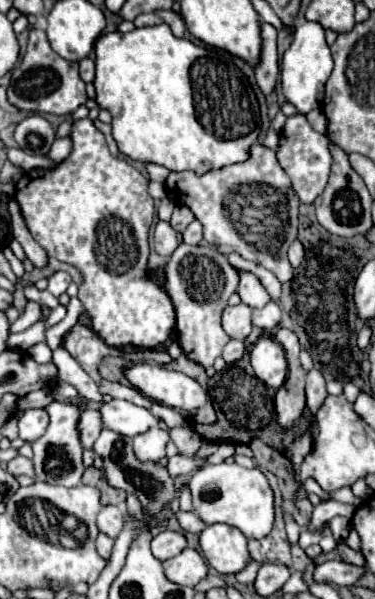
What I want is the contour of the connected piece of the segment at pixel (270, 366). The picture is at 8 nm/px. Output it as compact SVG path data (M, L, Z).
M261 335L251 349L251 365L255 375L269 387L281 387L287 375L283 347L269 335Z

